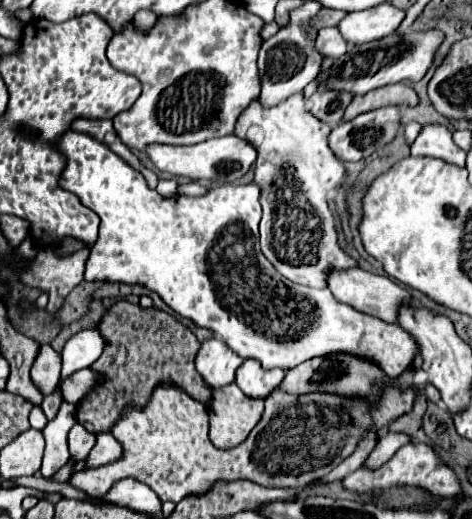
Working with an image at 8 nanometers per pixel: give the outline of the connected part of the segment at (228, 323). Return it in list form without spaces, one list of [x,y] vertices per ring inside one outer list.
[[[71,130],[63,134],[59,146],[67,156],[67,168],[59,180],[61,188],[77,194],[87,208],[101,216],[99,240],[91,248],[85,280],[141,284],[157,292],[167,306],[171,306],[183,318],[193,320],[195,326],[213,330],[217,338],[221,338],[235,354],[245,358],[235,380],[245,396],[267,398],[283,382],[283,370],[291,370],[293,366],[323,354],[357,354],[359,358],[379,366],[389,378],[399,378],[399,374],[403,374],[414,363],[419,352],[417,342],[399,324],[383,322],[347,304],[341,304],[329,290],[293,284],[275,270],[275,266],[259,250],[261,204],[259,188],[253,182],[245,186],[217,186],[207,190],[203,196],[175,194],[171,198],[163,198],[157,190],[149,190],[145,178],[137,170],[133,170],[125,160],[111,152],[107,144],[95,140],[93,136]]]

